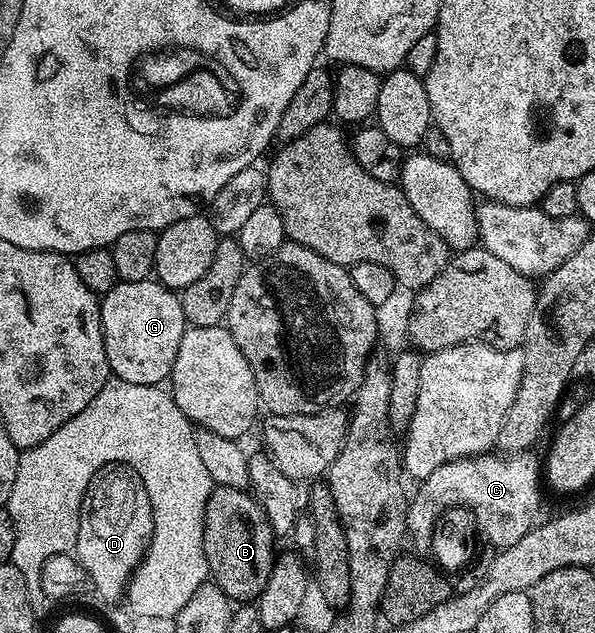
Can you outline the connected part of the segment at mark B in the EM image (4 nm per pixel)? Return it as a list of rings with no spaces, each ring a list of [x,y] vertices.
[[[214,487],[213,492],[207,498],[207,506],[205,507],[203,550],[207,558],[212,583],[222,588],[230,601],[253,602],[260,596],[261,591],[267,586],[267,578],[273,569],[275,559],[273,543],[275,543],[275,537],[271,526],[261,507],[246,489]]]

